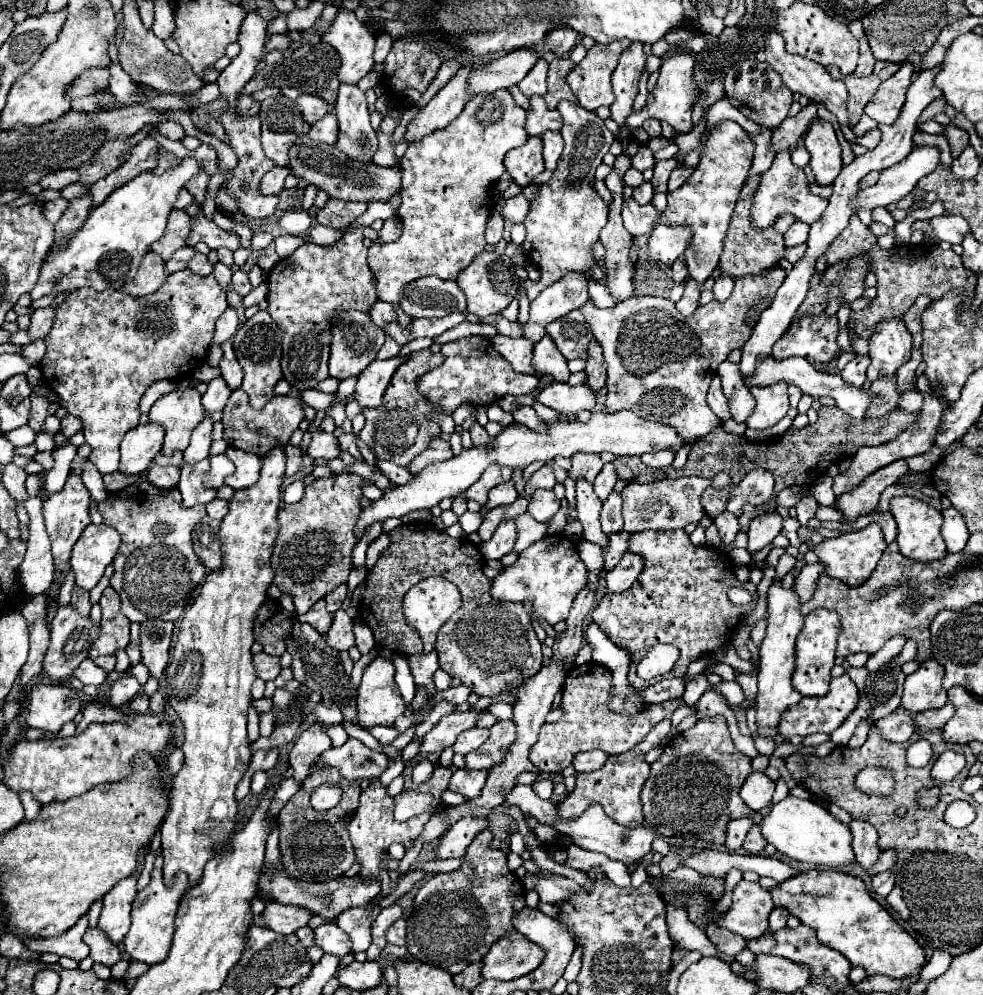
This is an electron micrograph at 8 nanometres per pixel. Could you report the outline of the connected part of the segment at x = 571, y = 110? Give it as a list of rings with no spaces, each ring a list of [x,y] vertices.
[[[562,100],[558,112],[564,122],[560,134],[564,136],[566,146],[552,178],[546,184],[540,184],[536,198],[532,198],[530,212],[524,220],[526,240],[520,244],[526,258],[542,274],[540,282],[524,282],[530,300],[534,300],[546,286],[560,280],[566,272],[586,272],[594,280],[604,278],[604,272],[592,258],[592,246],[598,242],[598,234],[608,222],[608,206],[596,194],[592,182],[594,170],[602,164],[604,154],[614,142],[614,134],[604,126],[604,120],[598,118],[596,112],[588,112],[580,108],[580,104]]]

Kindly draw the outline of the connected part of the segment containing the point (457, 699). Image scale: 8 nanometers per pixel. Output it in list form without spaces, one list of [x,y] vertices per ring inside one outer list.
[[[460,684],[458,688],[448,688],[448,690],[444,690],[444,692],[438,692],[436,696],[434,696],[434,700],[432,700],[432,706],[430,708],[434,708],[436,706],[436,702],[440,702],[440,700],[448,700],[448,702],[452,702],[452,704],[462,704],[462,702],[466,702],[468,700],[468,696],[470,696],[472,692],[470,692],[470,688],[468,686],[464,686],[464,684]]]

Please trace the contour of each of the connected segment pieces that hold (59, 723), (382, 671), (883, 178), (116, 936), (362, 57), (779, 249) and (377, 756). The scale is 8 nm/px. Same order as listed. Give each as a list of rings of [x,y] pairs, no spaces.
[[[36,686],[30,692],[26,726],[58,732],[82,710],[78,696],[66,686]]]
[[[382,656],[374,658],[364,670],[358,686],[358,716],[362,728],[392,726],[404,714],[406,702],[402,700],[394,682],[394,664]]]
[[[914,146],[912,152],[900,164],[894,164],[892,168],[882,170],[878,184],[874,184],[870,188],[864,188],[856,196],[852,196],[852,210],[874,210],[878,206],[884,206],[886,208],[890,204],[898,202],[908,192],[912,192],[914,186],[918,184],[918,180],[924,178],[924,176],[928,176],[938,166],[938,162],[940,162],[938,148],[934,148],[934,146]]]
[[[150,846],[140,850],[140,858],[138,858],[138,870],[120,880],[106,896],[104,896],[104,908],[100,914],[100,922],[98,926],[112,938],[112,942],[122,942],[122,938],[126,936],[126,932],[130,930],[130,910],[132,910],[132,902],[138,894],[136,890],[136,882],[138,876],[144,868],[144,858],[150,852]]]
[[[340,8],[336,22],[328,28],[322,40],[336,48],[340,56],[340,82],[356,84],[373,70],[376,36],[366,24],[358,22],[352,10]]]
[[[750,176],[740,192],[734,216],[730,220],[726,238],[724,238],[724,252],[720,258],[720,272],[728,272],[734,278],[740,278],[744,274],[760,274],[762,270],[768,270],[772,266],[776,266],[782,258],[784,258],[784,240],[782,234],[778,234],[774,228],[768,228],[764,232],[756,232],[750,224],[750,206],[752,206],[752,196],[756,192],[756,184],[758,184],[758,176]]]
[[[348,738],[340,748],[324,752],[324,756],[320,756],[320,760],[312,766],[312,772],[326,766],[338,768],[346,780],[374,780],[382,774],[382,770],[386,770],[388,758],[382,752],[366,748],[360,740]]]

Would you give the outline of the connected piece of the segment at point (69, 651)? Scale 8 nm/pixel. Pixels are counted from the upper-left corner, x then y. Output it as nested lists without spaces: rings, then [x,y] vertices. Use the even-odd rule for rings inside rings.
[[[58,606],[56,616],[50,622],[50,644],[44,654],[44,662],[42,662],[44,676],[48,676],[54,682],[60,682],[60,680],[72,676],[72,672],[78,668],[78,664],[88,656],[88,650],[94,644],[98,634],[100,634],[100,630],[98,630],[98,626],[92,624],[90,618],[82,618],[72,606]]]

